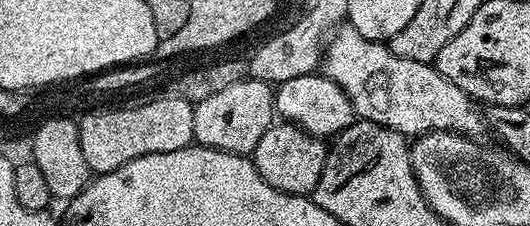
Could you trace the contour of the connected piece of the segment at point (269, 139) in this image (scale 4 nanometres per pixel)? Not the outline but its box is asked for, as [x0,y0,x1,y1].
[250,120,328,196]

